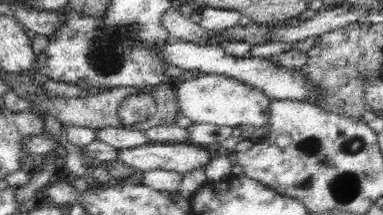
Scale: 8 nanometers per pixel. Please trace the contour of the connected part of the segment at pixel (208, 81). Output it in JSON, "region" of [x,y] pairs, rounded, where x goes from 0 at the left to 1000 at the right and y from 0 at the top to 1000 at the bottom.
{"region":[[[525,340],[512,363],[460,377],[454,391],[467,512],[512,577],[559,577],[608,595],[621,591],[624,577],[642,577],[674,595],[702,563],[708,512],[700,447],[627,372],[611,372],[595,353]]]}

